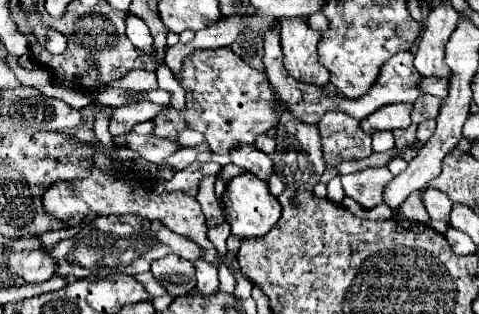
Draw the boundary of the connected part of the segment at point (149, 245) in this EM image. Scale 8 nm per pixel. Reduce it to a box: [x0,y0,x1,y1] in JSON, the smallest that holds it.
[49,215,203,279]

